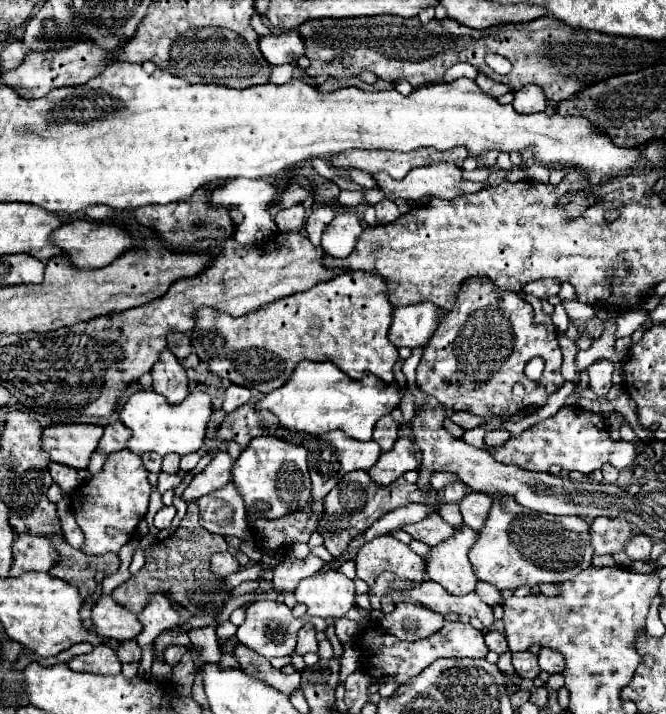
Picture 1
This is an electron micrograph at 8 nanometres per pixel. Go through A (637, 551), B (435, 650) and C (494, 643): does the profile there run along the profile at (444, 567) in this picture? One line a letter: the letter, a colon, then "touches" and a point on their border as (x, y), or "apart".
A: apart
B: apart
C: apart

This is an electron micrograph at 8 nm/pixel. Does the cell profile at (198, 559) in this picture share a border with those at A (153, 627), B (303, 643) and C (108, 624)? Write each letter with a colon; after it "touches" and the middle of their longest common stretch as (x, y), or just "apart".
A: touches (163, 594)
B: apart
C: touches (116, 600)

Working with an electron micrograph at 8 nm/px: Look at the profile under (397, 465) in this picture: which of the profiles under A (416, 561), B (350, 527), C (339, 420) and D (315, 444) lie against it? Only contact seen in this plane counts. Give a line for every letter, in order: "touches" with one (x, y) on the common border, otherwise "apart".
A: apart
B: touches (379, 483)
C: apart
D: touches (376, 461)

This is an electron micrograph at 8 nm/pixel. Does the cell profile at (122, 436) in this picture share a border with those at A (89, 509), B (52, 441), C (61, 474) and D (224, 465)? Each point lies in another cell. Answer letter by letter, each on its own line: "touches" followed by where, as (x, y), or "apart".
A: touches (116, 451)
B: touches (100, 439)
C: apart
D: apart

